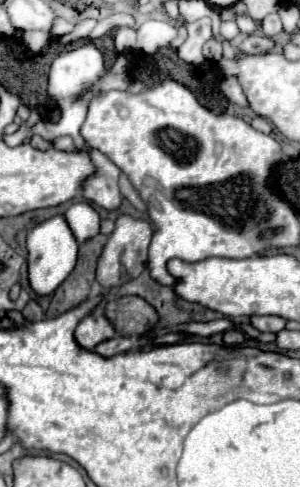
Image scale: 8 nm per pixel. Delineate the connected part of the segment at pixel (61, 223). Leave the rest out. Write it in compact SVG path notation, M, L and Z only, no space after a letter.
M58 215L58 217L52 217L48 221L38 223L28 233L26 247L28 247L28 281L30 281L30 287L40 297L54 293L60 287L60 283L72 273L72 269L76 265L78 243L76 243L66 219Z

